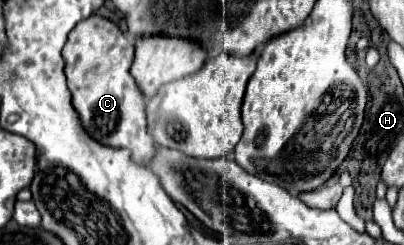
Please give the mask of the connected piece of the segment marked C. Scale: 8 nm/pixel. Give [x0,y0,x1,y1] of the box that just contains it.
[64,16,156,166]

